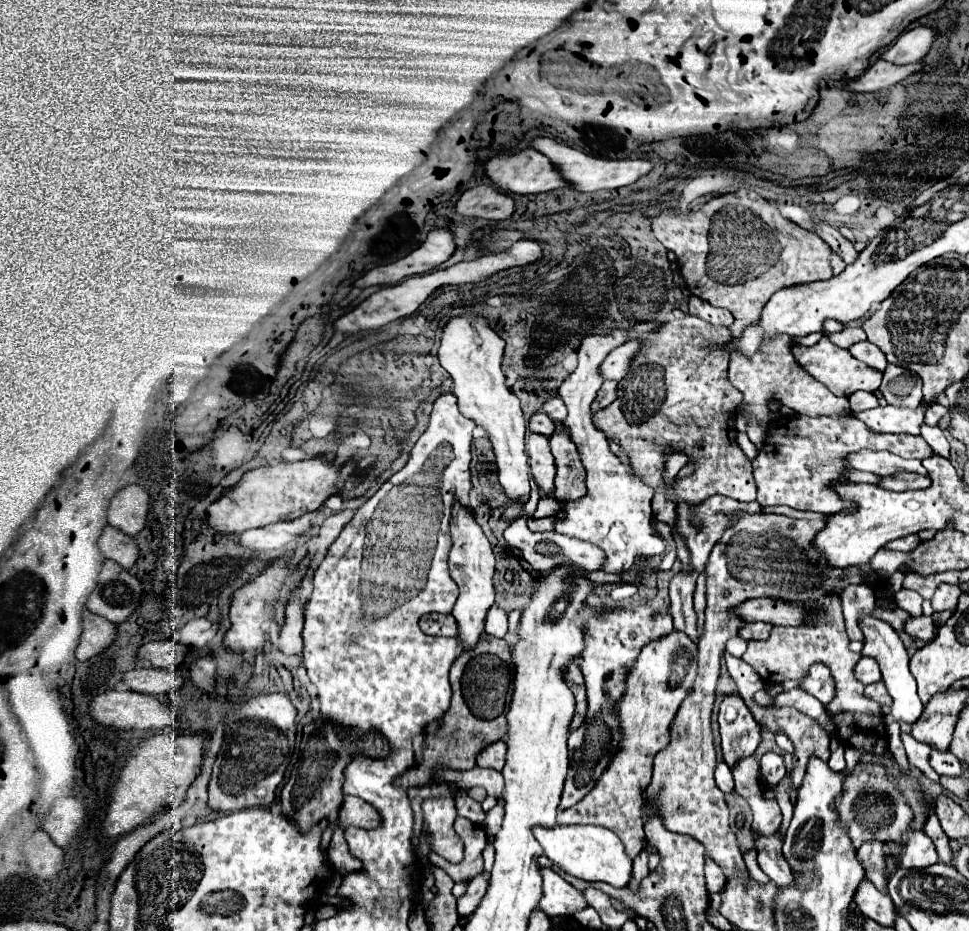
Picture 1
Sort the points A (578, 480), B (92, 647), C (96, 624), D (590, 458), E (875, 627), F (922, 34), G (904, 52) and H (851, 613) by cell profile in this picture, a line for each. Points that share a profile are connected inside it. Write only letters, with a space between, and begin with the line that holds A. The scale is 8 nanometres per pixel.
A
B C
D
E
F G
H

